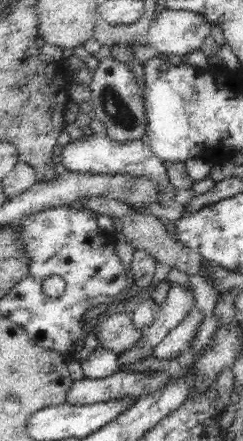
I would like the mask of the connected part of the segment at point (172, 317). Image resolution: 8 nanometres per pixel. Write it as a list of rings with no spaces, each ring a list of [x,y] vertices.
[[[171,284],[166,300],[159,304],[159,311],[153,324],[143,331],[142,338],[130,350],[118,354],[118,370],[123,370],[126,365],[134,364],[142,358],[151,357],[154,348],[182,323],[194,306],[195,297],[191,290],[183,288],[180,284]]]

